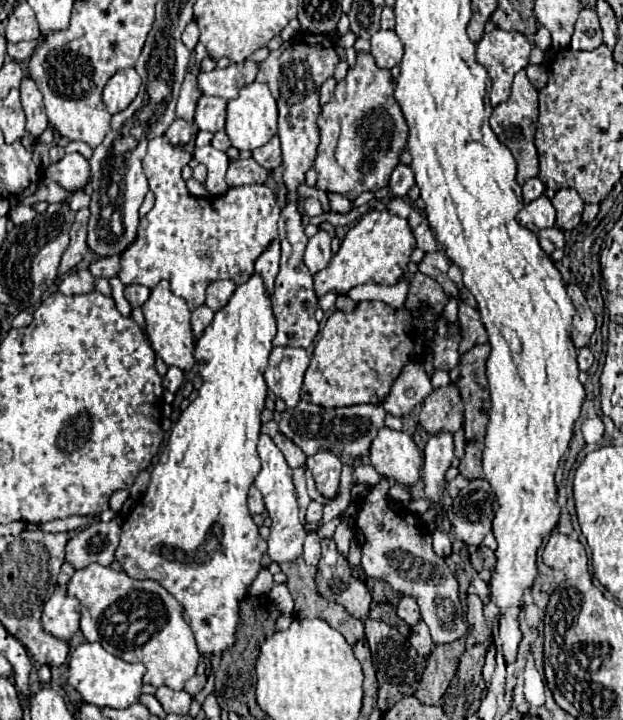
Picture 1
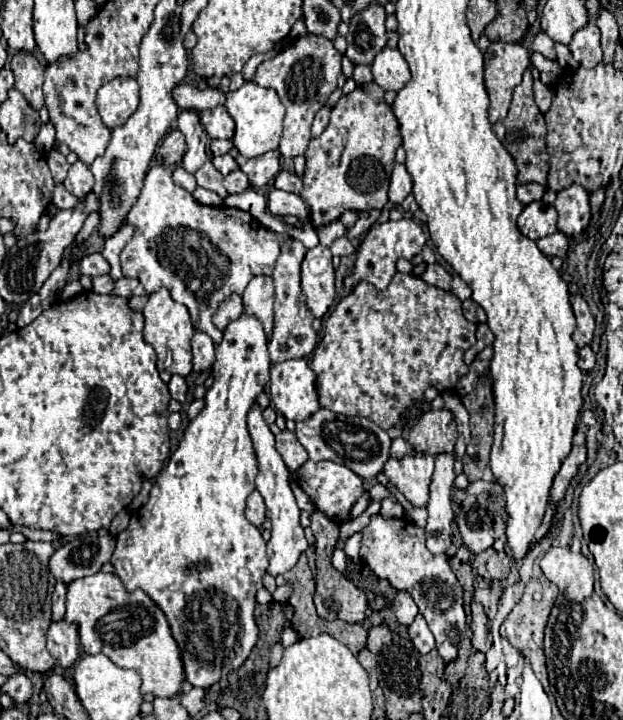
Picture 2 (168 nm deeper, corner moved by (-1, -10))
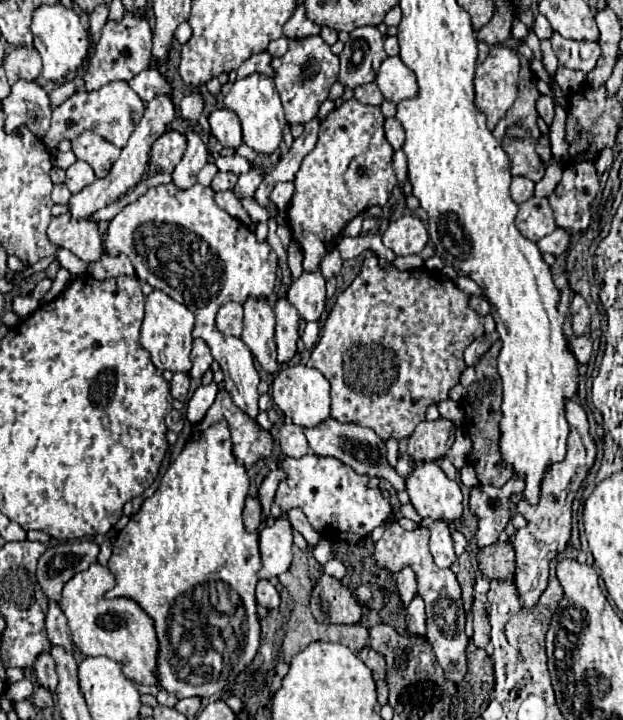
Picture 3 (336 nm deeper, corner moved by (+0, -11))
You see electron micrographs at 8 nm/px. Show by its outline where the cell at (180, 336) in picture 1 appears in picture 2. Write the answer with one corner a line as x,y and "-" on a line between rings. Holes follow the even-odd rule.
161,287
157,293
149,295
149,301
143,309
143,317
145,317
143,337
149,345
153,345
155,353
157,353
157,369
167,371
171,375
177,373
181,377
187,377
191,371
191,337
195,333
187,307
173,301
169,291
165,287

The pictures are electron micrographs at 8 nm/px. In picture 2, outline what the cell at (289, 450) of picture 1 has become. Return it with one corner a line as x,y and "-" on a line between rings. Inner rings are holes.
285,429
277,435
277,451
281,453
281,457
283,457
283,461
285,461
285,465
289,467
291,473
295,473
307,461
307,451
297,441
293,431

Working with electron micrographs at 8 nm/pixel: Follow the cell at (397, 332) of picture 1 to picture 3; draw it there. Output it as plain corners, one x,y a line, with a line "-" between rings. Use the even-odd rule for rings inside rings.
370,256
364,260
362,264
362,270
360,274
354,278
354,282
336,298
336,304
332,308
332,312
328,314
328,320
322,328
322,336
318,340
318,344
314,346
310,358
308,358
308,366
310,368
316,368
320,370
326,380
330,382
332,386
332,418
338,420
338,422
348,422
348,424
360,424
364,428
372,428
380,440
388,440
388,438
396,438
396,440
402,440
402,438
408,438
414,428
426,420
426,408
432,406
432,404
438,404
442,400
448,398
448,392
452,386
458,384
460,380
460,374
464,372
466,364
464,364
464,350
466,346
474,340
474,338
480,338
484,336
484,316
476,314
470,304
468,304
470,296
464,294
446,274
438,272
438,270
428,270
428,268
416,268
416,270
398,270
394,266
388,266
388,268
380,268
378,264
378,256

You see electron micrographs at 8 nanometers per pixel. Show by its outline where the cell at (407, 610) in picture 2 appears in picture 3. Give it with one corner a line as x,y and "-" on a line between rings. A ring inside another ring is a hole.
410,566
402,568
402,572
396,574
396,588
400,592
404,606
408,606
410,600
416,596
416,576
414,576
414,570

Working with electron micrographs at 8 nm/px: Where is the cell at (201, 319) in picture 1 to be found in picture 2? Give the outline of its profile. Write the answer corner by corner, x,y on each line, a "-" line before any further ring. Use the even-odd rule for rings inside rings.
195,331
191,339
193,347
193,371
205,371
215,361
215,343
205,331

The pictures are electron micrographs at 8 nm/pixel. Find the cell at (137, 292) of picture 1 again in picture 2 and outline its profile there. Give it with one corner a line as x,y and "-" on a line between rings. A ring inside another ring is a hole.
123,277
121,281
115,283
115,295
129,299
129,297
133,297
133,295
147,295
147,293
145,293
143,285
141,285
137,279
127,279
127,277

